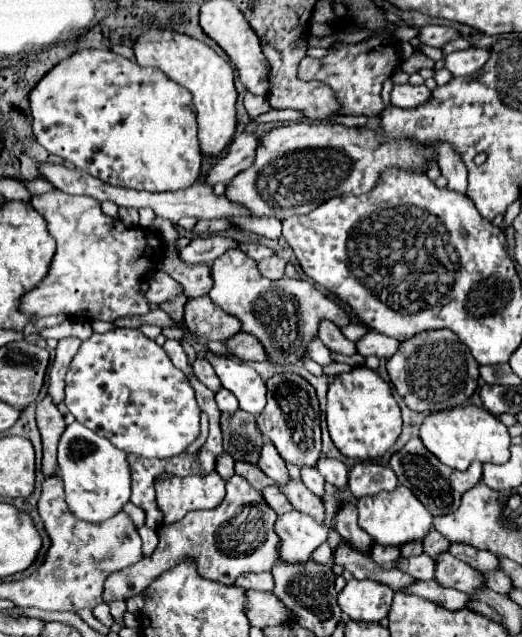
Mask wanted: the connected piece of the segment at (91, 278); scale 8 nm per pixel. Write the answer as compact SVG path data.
M49 192L33 198L31 204L49 224L49 232L57 240L57 252L53 258L53 266L45 280L27 292L21 298L21 310L31 314L33 318L41 316L77 316L85 320L107 320L115 322L119 318L133 318L147 314L149 300L141 292L141 284L153 266L151 254L161 254L161 240L147 228L131 228L125 226L119 218L109 218L101 212L101 204L89 196L71 196L65 192Z

